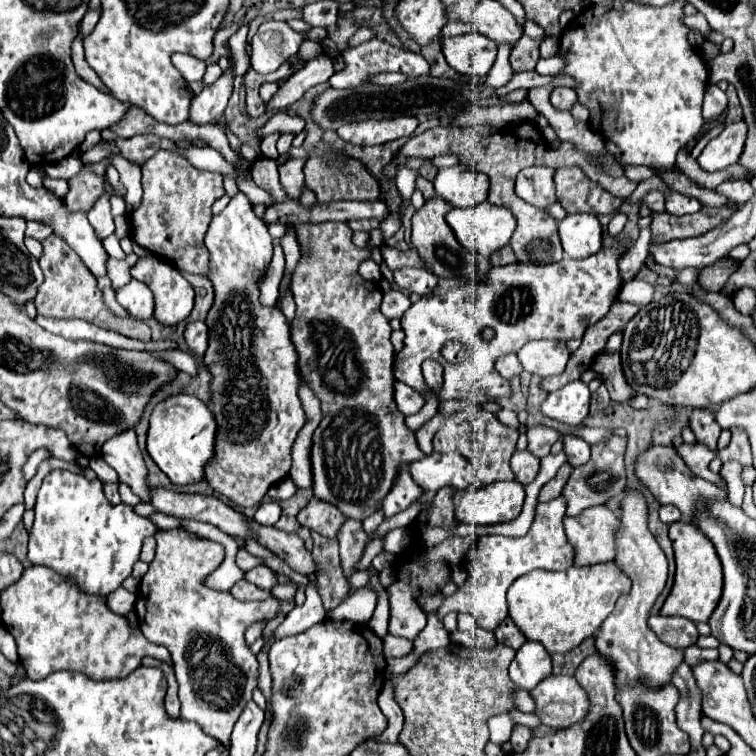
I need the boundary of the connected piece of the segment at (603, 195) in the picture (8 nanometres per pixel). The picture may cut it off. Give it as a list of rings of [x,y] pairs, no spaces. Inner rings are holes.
[[[558,168],[554,174],[556,200],[568,214],[588,212],[588,214],[614,214],[624,198],[612,196],[602,190],[600,184],[592,182],[580,168]]]

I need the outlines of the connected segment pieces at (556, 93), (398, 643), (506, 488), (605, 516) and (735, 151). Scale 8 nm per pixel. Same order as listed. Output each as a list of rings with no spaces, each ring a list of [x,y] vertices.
[[[554,88],[550,94],[550,102],[558,110],[570,110],[576,100],[578,100],[578,96],[572,88]]]
[[[387,634],[384,640],[383,654],[386,659],[390,657],[402,657],[412,652],[413,643],[405,638]]]
[[[516,480],[512,482],[494,482],[492,486],[474,490],[468,488],[460,502],[456,504],[456,520],[466,522],[466,524],[500,524],[500,522],[510,522],[514,520],[524,504],[524,486]]]
[[[606,506],[584,510],[580,518],[566,518],[564,528],[576,550],[574,566],[604,564],[616,558],[616,532],[620,530],[620,520]]]
[[[744,120],[736,124],[728,124],[716,138],[708,142],[708,146],[698,156],[698,164],[706,172],[724,170],[730,164],[736,164],[746,140]]]

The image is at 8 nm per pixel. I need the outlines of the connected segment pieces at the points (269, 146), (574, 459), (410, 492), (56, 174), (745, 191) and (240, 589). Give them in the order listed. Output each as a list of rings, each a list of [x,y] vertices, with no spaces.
[[[280,133],[271,134],[270,137],[266,137],[266,143],[260,143],[260,149],[264,155],[264,159],[276,160],[279,157],[276,142],[280,135]]]
[[[564,436],[564,450],[566,450],[566,454],[568,454],[568,462],[570,462],[574,468],[588,462],[590,446],[588,446],[584,440],[574,438],[574,436]]]
[[[404,464],[396,478],[396,486],[390,490],[388,498],[384,498],[384,518],[392,518],[394,514],[400,514],[402,510],[416,504],[420,498],[422,498],[422,490],[412,482],[412,476],[408,474],[408,466]]]
[[[68,156],[68,158],[62,158],[60,162],[52,164],[52,166],[46,166],[46,174],[50,178],[64,178],[64,180],[68,180],[68,178],[72,178],[72,174],[76,174],[76,170],[80,170],[80,166],[82,166],[82,162],[78,158]]]
[[[745,180],[722,182],[716,190],[720,190],[722,194],[728,194],[728,198],[734,200],[738,204],[746,203],[754,196],[754,188]]]
[[[240,580],[238,584],[234,584],[232,594],[240,600],[266,600],[270,596],[270,590],[264,590],[264,588],[258,588],[246,580]]]

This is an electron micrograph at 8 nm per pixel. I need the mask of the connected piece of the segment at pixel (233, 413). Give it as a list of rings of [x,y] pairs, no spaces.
[[[238,192],[230,198],[230,204],[212,218],[206,232],[206,248],[210,252],[210,280],[214,284],[214,306],[208,312],[206,324],[210,328],[208,350],[204,362],[212,374],[212,412],[218,422],[216,436],[216,462],[208,466],[206,482],[238,506],[258,506],[268,488],[284,480],[290,470],[290,450],[304,426],[304,410],[298,398],[298,354],[290,340],[290,328],[280,308],[264,308],[258,302],[260,282],[272,260],[272,238],[268,226],[254,214],[252,202],[246,194]]]

